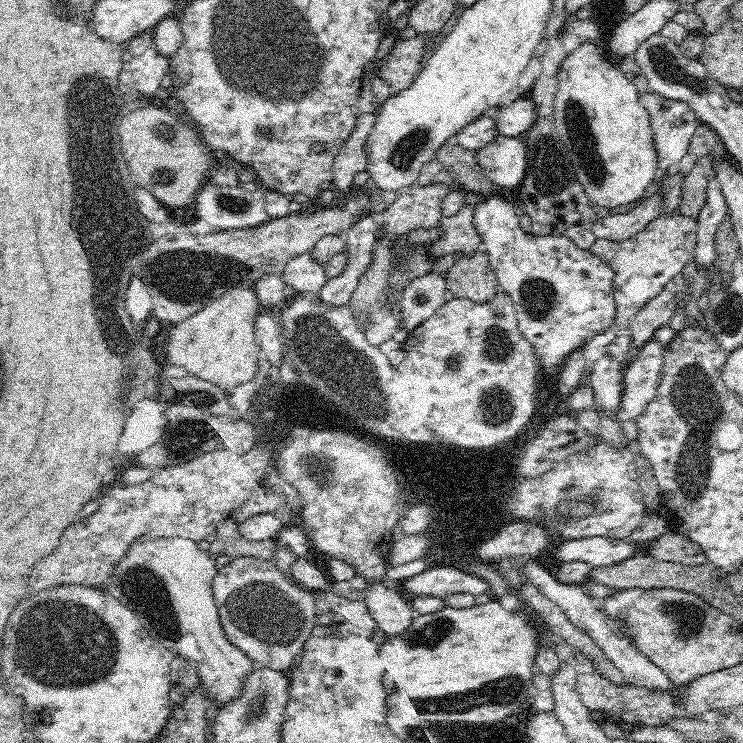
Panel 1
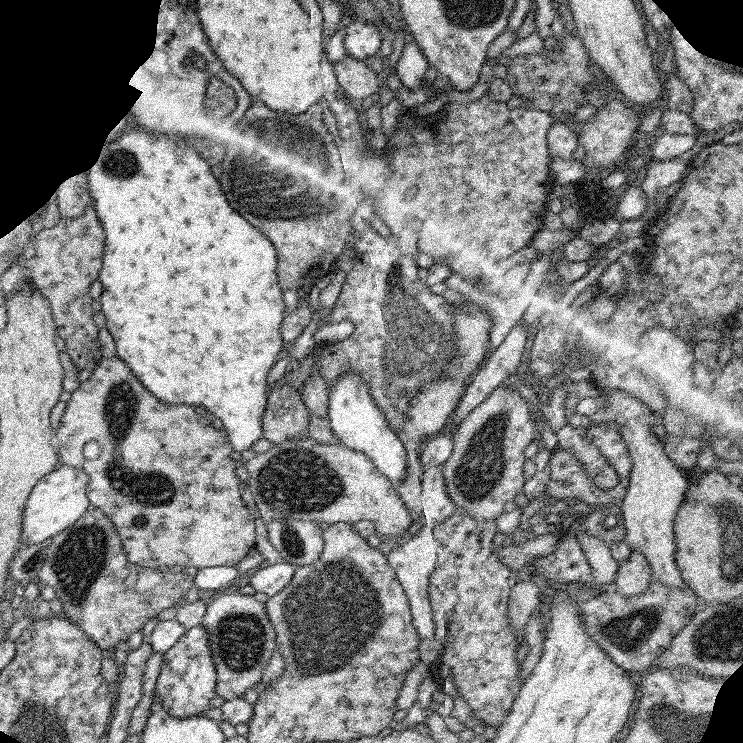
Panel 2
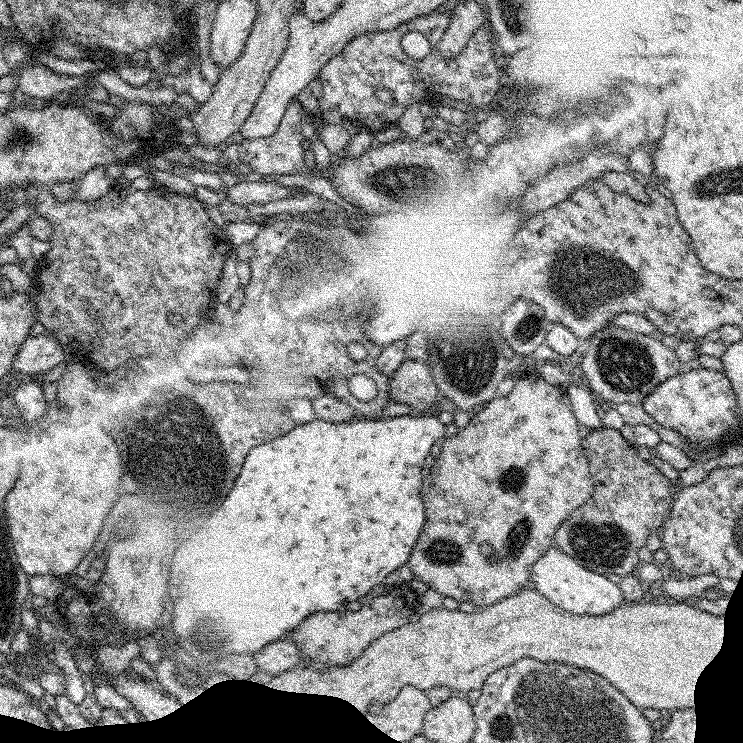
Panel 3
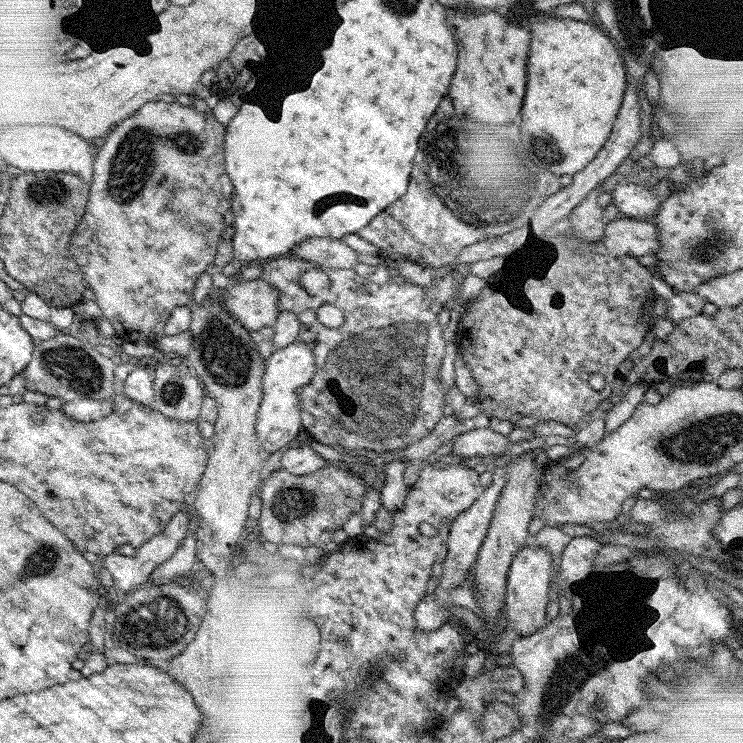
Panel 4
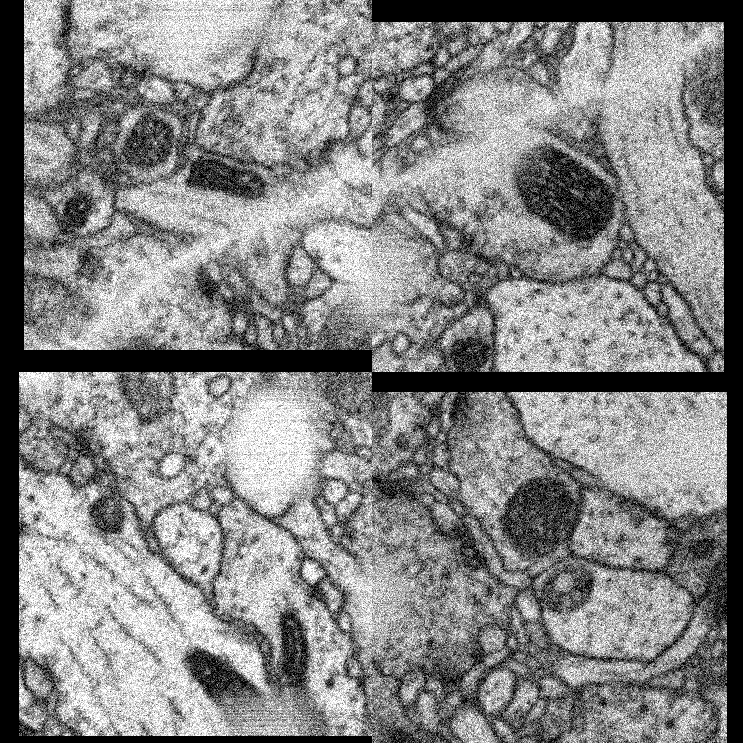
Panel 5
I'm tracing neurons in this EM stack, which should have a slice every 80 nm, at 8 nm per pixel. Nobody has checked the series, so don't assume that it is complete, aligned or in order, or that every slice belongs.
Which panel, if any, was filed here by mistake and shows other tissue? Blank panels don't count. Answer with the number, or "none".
1

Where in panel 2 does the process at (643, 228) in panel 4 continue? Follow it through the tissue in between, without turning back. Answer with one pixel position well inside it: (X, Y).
(412, 67)

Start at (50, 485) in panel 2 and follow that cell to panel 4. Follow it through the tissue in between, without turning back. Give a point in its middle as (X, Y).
(36, 149)

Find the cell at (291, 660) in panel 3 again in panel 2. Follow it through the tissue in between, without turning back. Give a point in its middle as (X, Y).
(73, 199)

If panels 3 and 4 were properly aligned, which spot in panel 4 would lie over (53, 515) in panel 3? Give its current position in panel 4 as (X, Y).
(580, 77)

